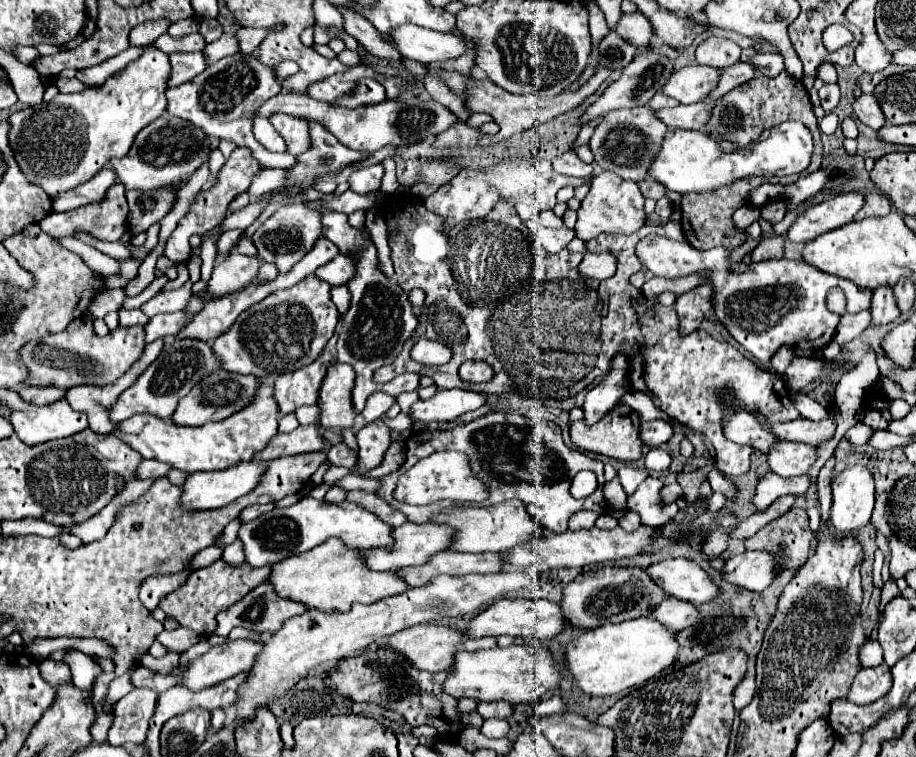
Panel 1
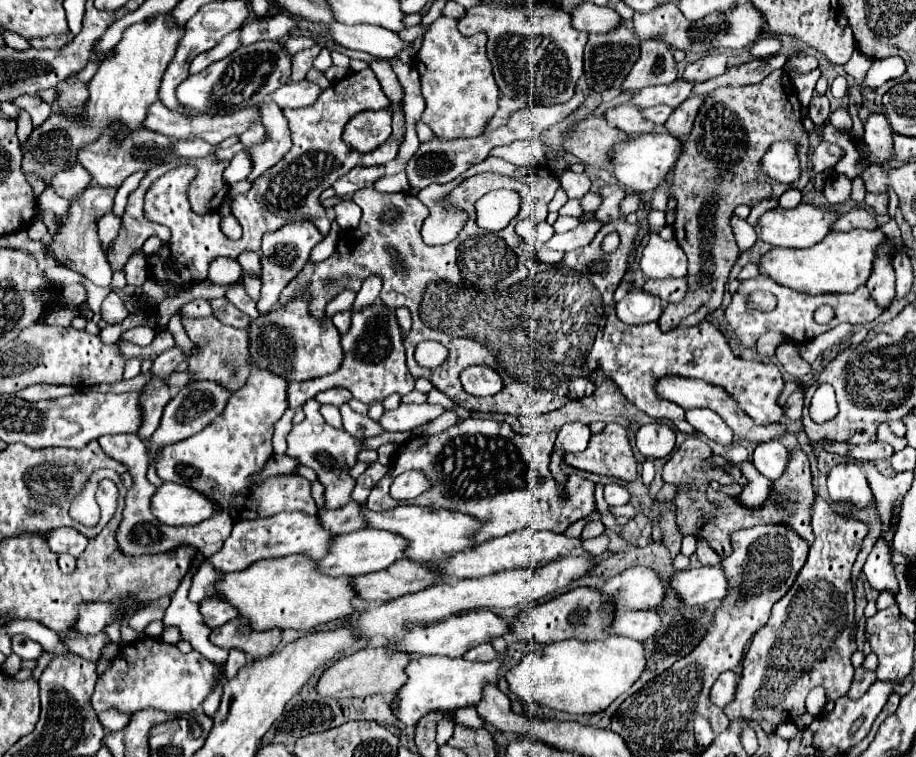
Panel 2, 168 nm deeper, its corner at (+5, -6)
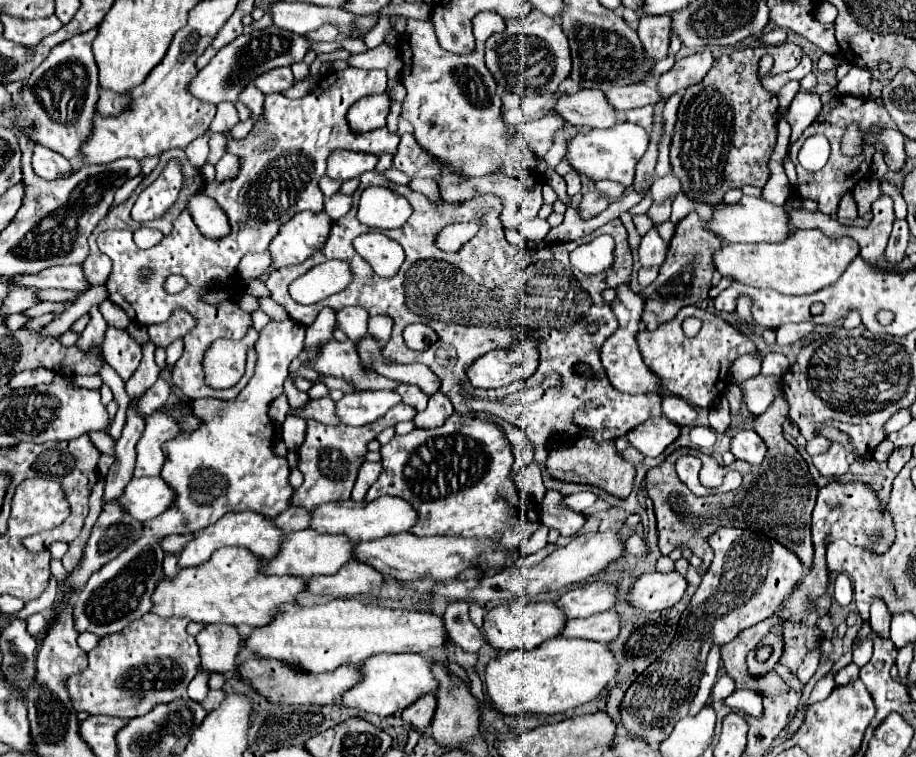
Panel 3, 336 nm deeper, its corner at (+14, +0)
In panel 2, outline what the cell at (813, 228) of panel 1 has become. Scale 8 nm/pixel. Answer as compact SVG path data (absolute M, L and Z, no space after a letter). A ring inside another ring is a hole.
M797 205L795 209L771 209L767 211L761 219L759 219L759 237L767 243L771 243L773 247L811 247L815 243L819 243L827 233L833 231L833 223L839 219L839 213L827 205L827 207L819 207L819 205Z

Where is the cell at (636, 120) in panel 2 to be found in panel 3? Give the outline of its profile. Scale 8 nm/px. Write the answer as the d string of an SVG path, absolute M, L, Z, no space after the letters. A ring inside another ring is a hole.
M578 89L574 95L558 97L554 113L558 113L566 123L582 125L584 129L612 127L616 123L616 111L608 107L600 89Z

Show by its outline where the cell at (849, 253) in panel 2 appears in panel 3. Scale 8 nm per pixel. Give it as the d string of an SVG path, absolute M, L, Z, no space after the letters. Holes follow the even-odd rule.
M806 229L792 233L782 243L758 243L758 245L732 245L724 243L712 255L714 269L722 277L746 283L758 289L774 289L784 295L806 295L814 293L826 283L834 283L840 271L858 255L858 243L850 237L830 239L818 229Z

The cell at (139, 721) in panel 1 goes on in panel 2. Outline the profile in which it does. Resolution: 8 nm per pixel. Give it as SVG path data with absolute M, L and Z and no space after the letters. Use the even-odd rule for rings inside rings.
M109 709L109 711L103 711L99 713L99 721L105 729L111 729L111 731L121 731L127 727L127 721L131 719L133 713L129 711L117 711L117 709Z

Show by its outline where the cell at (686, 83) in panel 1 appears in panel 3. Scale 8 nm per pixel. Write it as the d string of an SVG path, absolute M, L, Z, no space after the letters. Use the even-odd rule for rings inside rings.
M646 83L628 85L628 87L608 87L608 89L604 89L604 95L606 95L606 101L616 111L628 111L634 107L654 105L660 101L658 91Z

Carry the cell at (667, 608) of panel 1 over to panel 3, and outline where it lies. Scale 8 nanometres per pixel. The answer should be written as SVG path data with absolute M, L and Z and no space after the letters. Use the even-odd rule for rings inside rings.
M610 609L590 615L586 619L570 619L562 627L560 637L578 637L598 643L610 643L612 639L616 639L618 633L620 633L620 617L614 609Z

